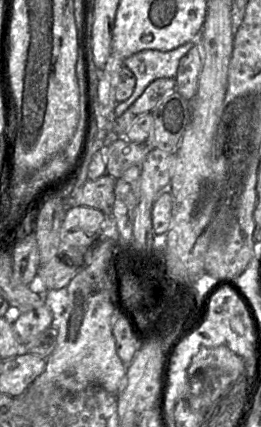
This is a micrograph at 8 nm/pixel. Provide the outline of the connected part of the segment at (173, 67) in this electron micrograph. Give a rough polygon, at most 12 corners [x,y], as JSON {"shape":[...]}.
{"shape":[[189,41],[171,51],[143,50],[126,58],[136,84],[116,105],[121,116],[156,79],[175,78]]}

